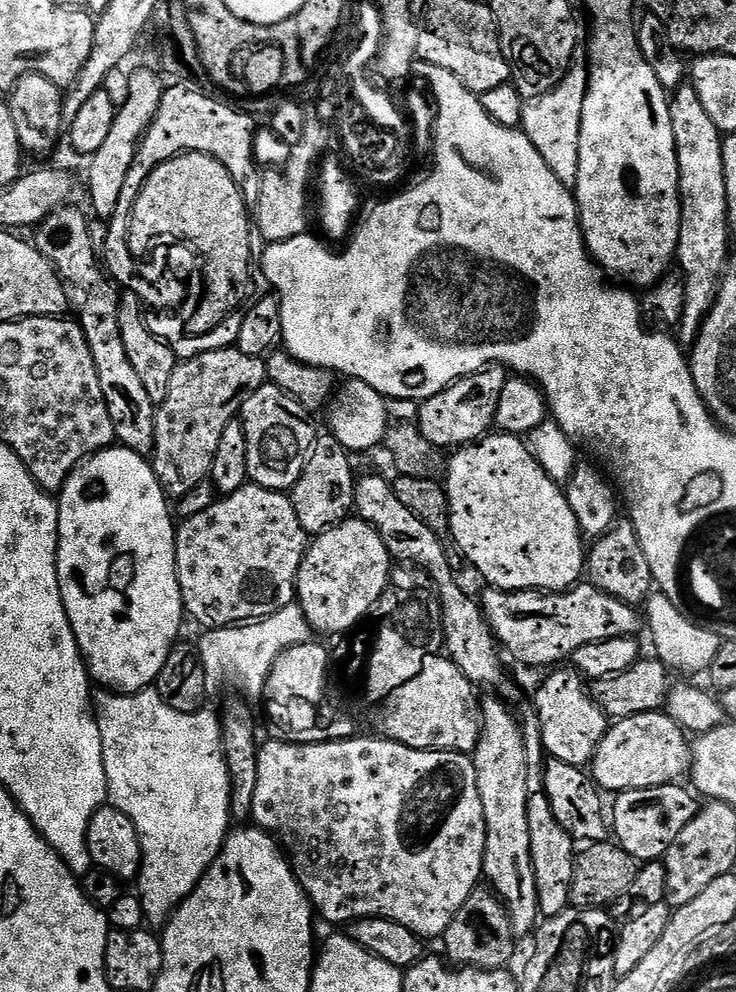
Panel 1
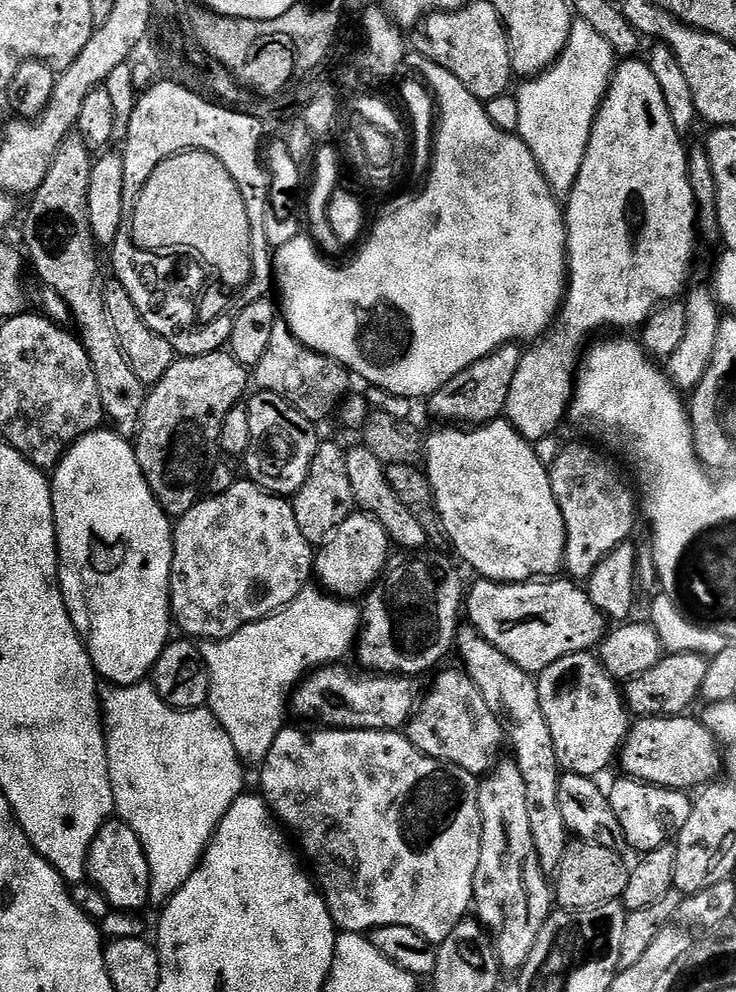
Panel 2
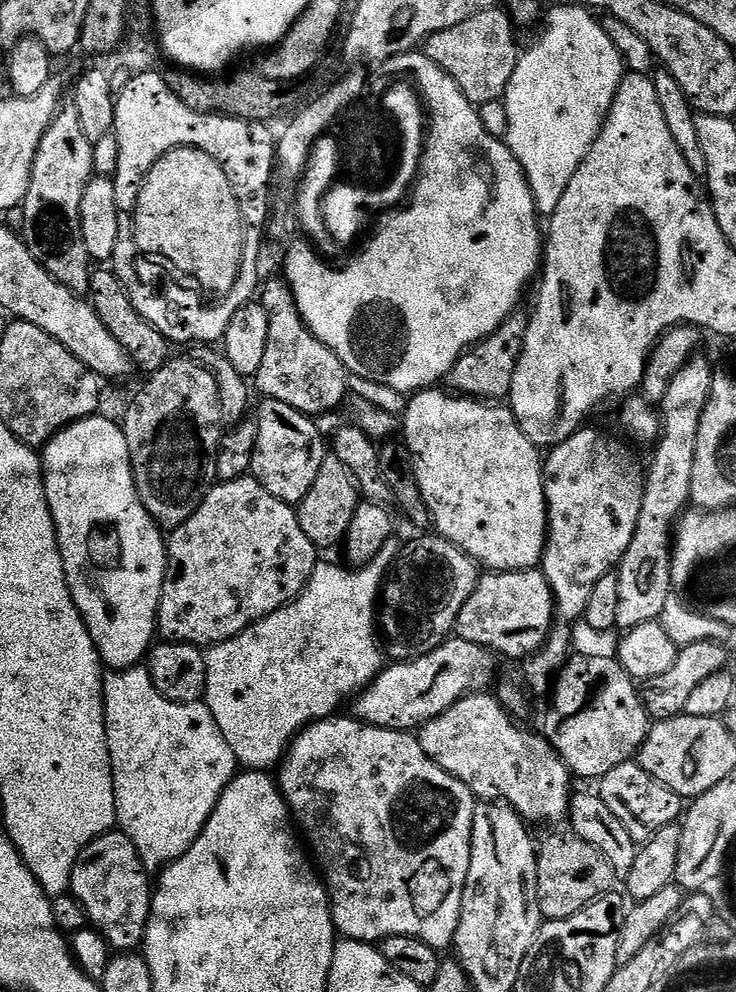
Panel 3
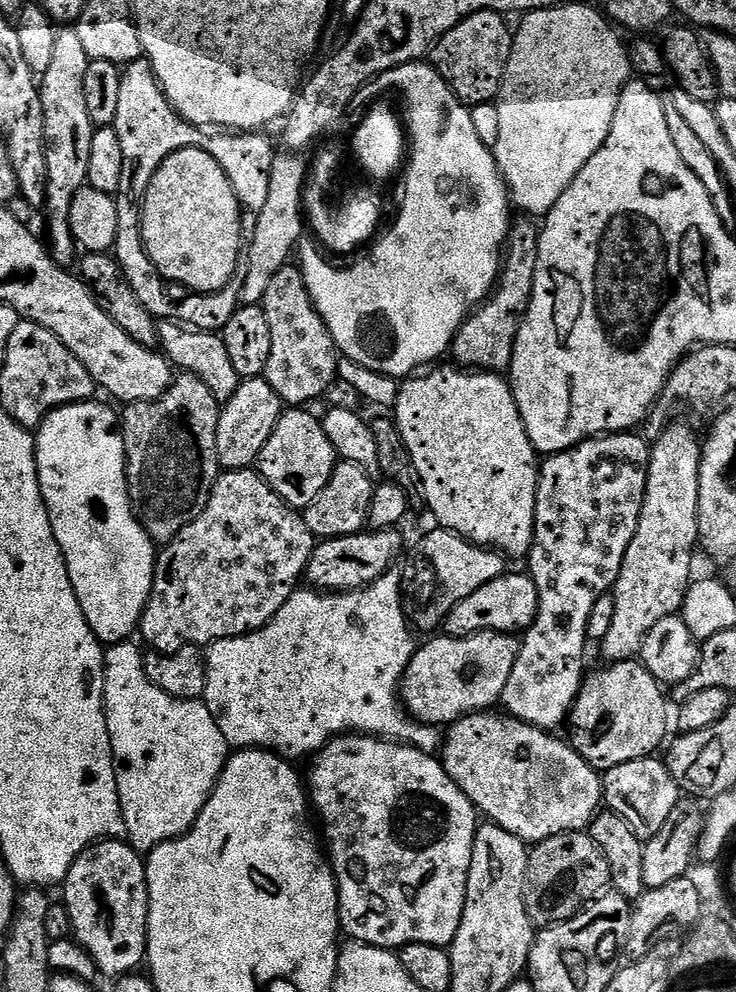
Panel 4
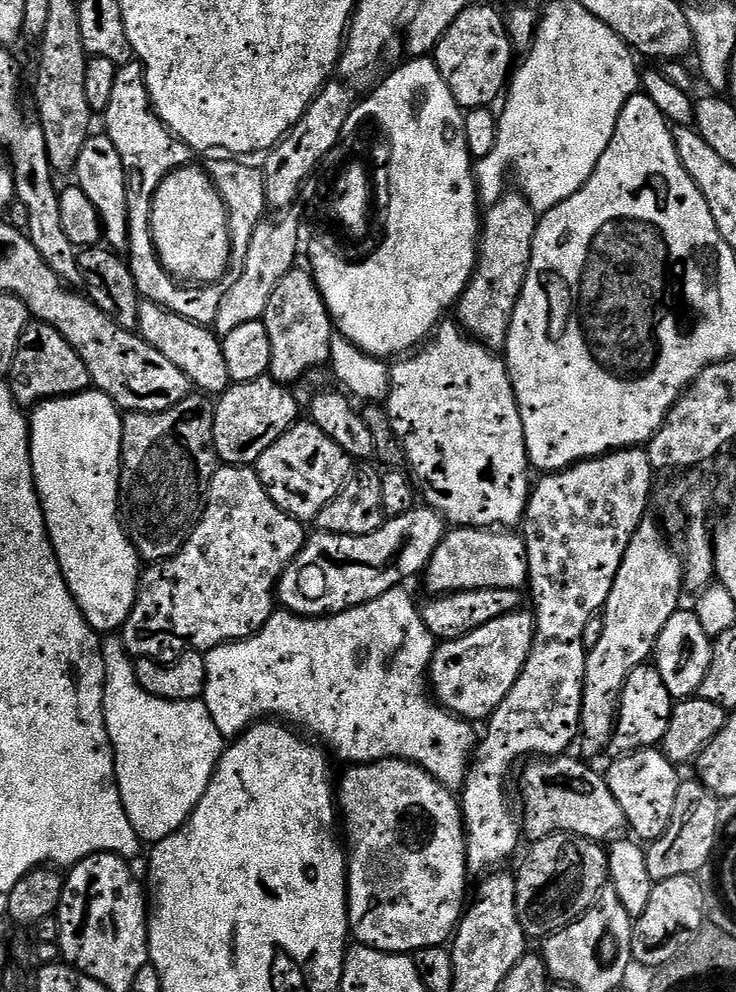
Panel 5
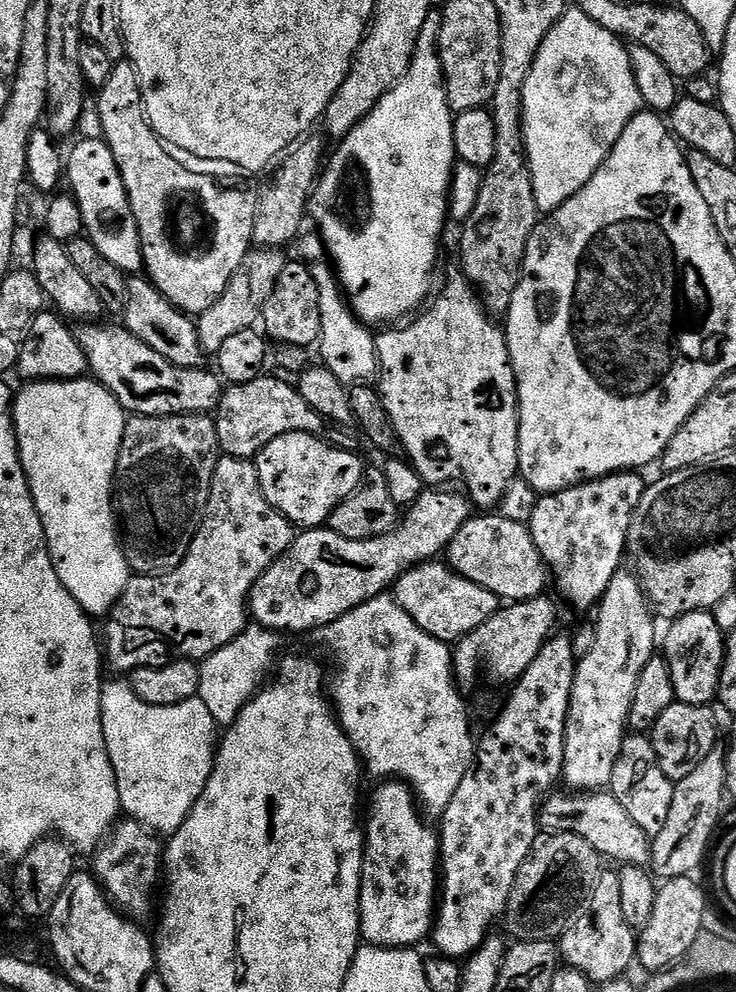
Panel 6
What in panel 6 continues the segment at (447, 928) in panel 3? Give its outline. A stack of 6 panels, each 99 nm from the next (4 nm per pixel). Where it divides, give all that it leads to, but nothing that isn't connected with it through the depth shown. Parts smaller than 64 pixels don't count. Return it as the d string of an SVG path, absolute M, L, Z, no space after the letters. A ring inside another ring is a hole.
M396 778L381 784L372 796L368 816L366 808L360 935L378 948L411 948L419 940L427 941L432 931L438 907L440 838L435 827L424 825L417 797L407 784Z

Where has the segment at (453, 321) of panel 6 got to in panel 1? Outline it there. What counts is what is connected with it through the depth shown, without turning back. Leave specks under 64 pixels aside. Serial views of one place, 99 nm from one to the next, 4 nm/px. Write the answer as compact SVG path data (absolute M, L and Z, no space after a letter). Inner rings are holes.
M489 434L474 444L465 444L451 453L448 461L448 475L446 477L448 490L448 513L450 513L450 530L452 531L451 543L460 547L460 552L480 571L480 576L485 580L485 585L501 588L503 592L567 592L581 583L586 572L586 540L578 526L578 518L574 518L574 510L570 510L570 502L565 489L557 481L551 480L542 470L542 466L528 449L527 443L521 437L507 434Z

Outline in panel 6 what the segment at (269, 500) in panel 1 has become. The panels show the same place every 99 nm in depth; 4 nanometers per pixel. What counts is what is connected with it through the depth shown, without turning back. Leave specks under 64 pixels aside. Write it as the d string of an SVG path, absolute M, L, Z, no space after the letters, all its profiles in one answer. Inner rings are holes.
M221 455L218 466L214 470L214 478L210 486L210 502L204 511L200 529L196 532L196 537L190 542L190 550L186 554L186 558L182 558L182 562L176 568L171 568L168 572L162 572L158 576L133 575L128 581L122 598L113 606L112 611L108 613L106 617L108 625L105 626L104 632L102 628L102 648L106 653L107 667L111 671L113 668L116 671L113 673L116 674L130 674L135 668L150 666L151 664L167 664L171 659L202 662L210 654L217 652L222 646L234 642L234 638L238 638L238 634L242 634L245 628L249 627L248 596L252 593L252 588L258 582L258 578L262 578L262 574L266 574L269 566L292 545L297 535L297 529L293 524L278 510L274 510L274 506L270 506L270 502L266 502L266 494L262 494L262 486L258 482L258 470L255 463L252 460Z

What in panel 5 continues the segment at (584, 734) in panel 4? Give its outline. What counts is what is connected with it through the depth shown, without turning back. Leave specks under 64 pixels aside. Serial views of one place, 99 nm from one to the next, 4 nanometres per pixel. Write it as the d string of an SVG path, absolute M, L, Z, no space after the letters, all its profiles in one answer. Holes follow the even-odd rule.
M651 663L639 664L624 683L624 691L620 694L620 710L616 714L616 729L612 731L611 751L616 756L627 756L629 752L637 752L640 748L654 748L663 741L666 726L670 726L670 718L674 701L670 690L666 690L666 682L662 682L662 674Z

